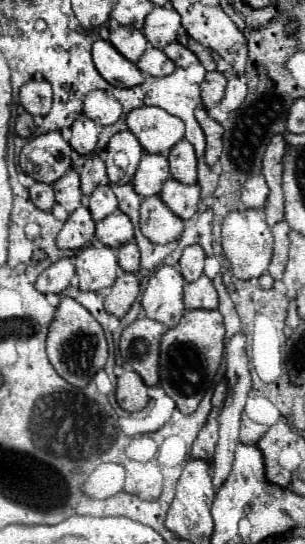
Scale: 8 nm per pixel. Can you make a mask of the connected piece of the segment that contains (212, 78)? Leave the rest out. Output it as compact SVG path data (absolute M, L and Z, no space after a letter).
M217 70L207 72L205 80L201 82L201 98L203 98L203 106L207 110L211 110L213 106L219 104L219 100L225 94L225 84L227 84L227 78L221 72L217 72Z

